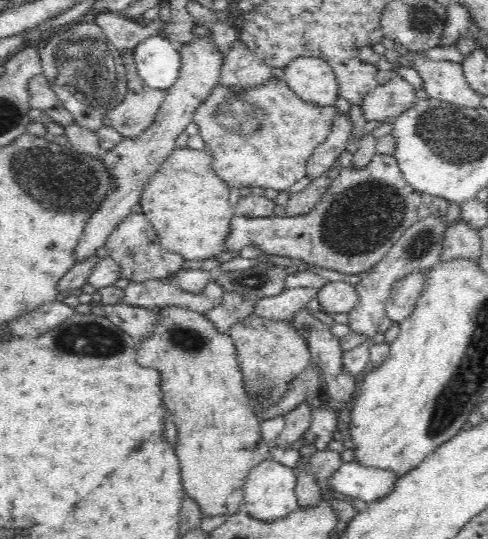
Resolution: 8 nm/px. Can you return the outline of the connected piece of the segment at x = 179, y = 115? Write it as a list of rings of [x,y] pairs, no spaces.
[[[212,35],[202,36],[194,44],[184,44],[180,54],[182,68],[175,84],[167,91],[166,100],[160,107],[154,122],[138,136],[122,138],[117,145],[103,153],[104,163],[114,177],[114,190],[98,208],[98,212],[94,212],[94,216],[89,218],[83,230],[84,234],[74,250],[76,261],[96,253],[97,248],[106,244],[111,232],[114,232],[118,224],[134,212],[134,206],[140,204],[142,194],[150,184],[150,180],[156,176],[156,172],[168,160],[168,156],[177,149],[178,136],[185,133],[186,126],[194,122],[194,114],[198,112],[198,108],[208,100],[214,88],[219,86],[223,61],[214,45]]]

